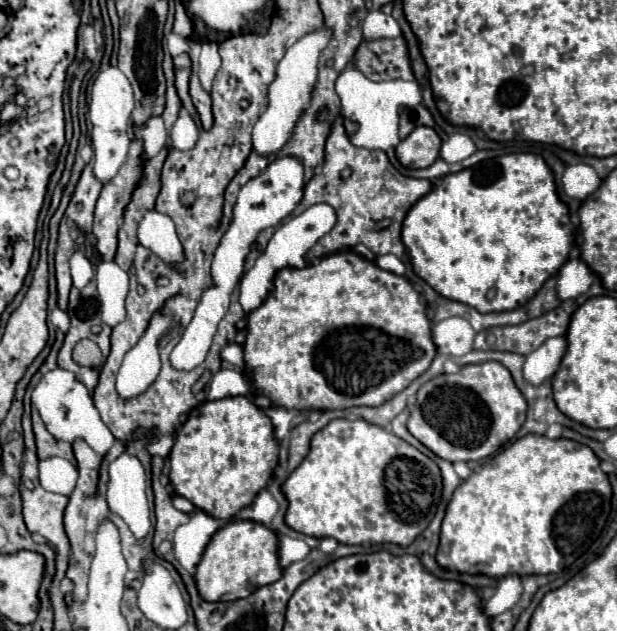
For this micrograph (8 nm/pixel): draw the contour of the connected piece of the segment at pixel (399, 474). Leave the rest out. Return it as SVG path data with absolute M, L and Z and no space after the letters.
M337 418L313 436L311 452L283 484L283 492L289 500L285 522L301 534L315 538L329 536L341 544L391 542L409 546L433 520L441 502L441 490L441 470L423 452L367 420Z

